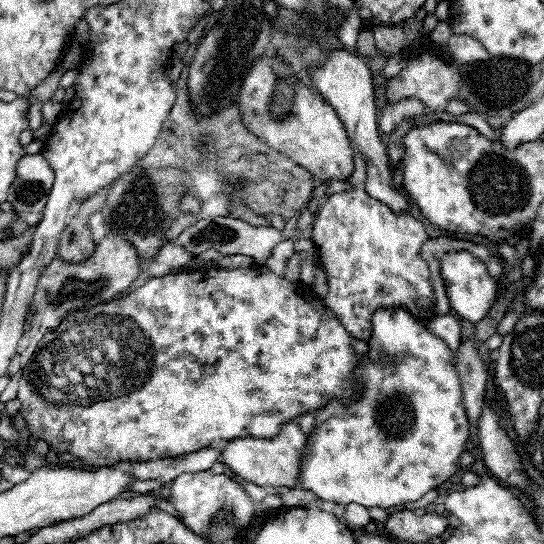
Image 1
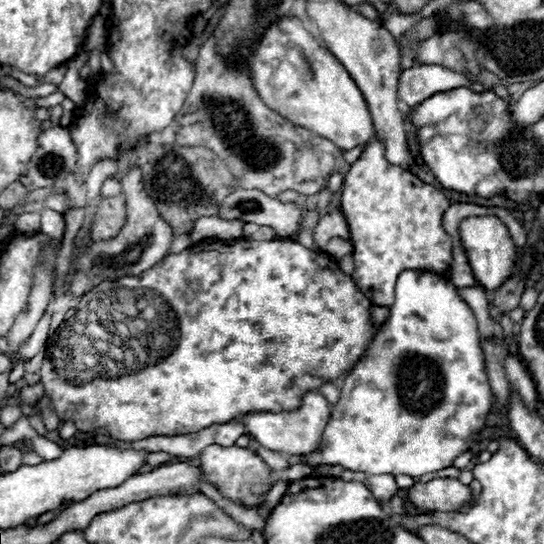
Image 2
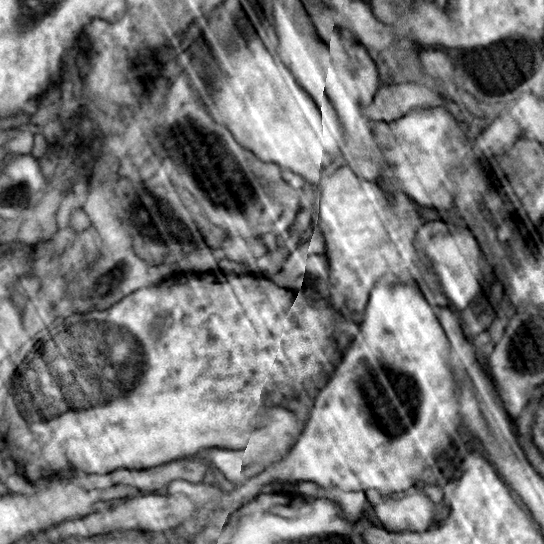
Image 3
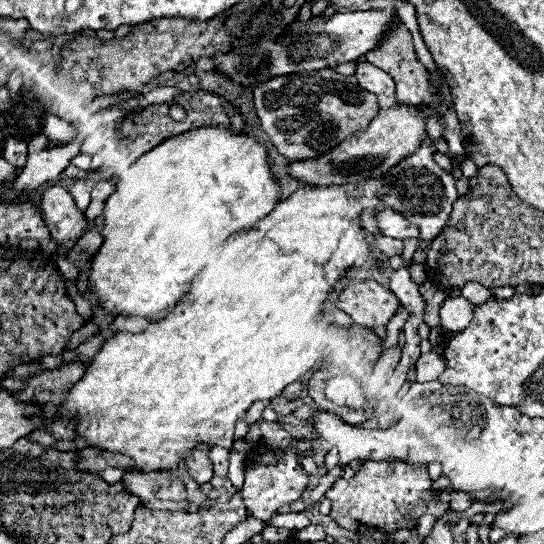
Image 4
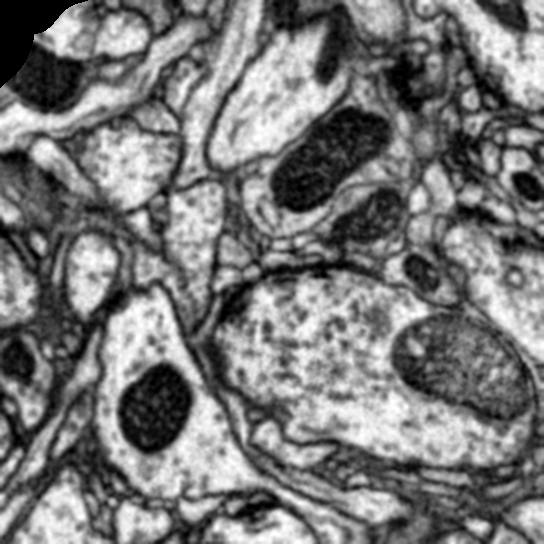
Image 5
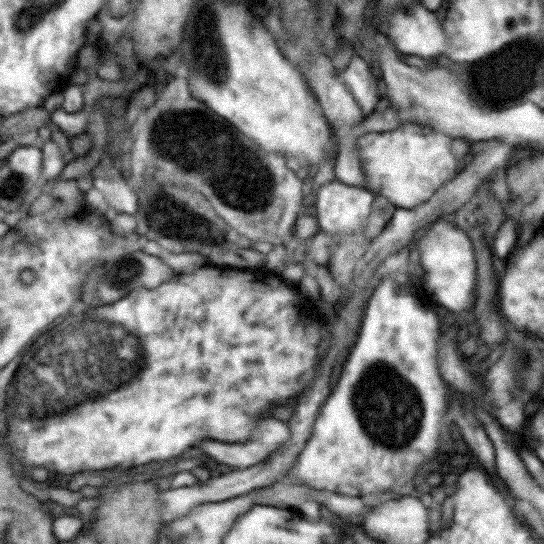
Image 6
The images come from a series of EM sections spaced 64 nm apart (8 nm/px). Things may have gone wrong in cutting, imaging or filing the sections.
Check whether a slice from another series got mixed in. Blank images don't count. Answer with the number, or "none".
4

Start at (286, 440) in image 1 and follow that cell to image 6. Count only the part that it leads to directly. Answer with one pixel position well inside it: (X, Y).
(269, 434)

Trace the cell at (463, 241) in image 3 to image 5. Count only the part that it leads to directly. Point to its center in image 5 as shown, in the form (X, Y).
(92, 264)

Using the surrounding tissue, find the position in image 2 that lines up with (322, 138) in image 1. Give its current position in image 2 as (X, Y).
(346, 108)

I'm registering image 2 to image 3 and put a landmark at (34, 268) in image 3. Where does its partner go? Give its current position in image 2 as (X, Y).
(64, 236)

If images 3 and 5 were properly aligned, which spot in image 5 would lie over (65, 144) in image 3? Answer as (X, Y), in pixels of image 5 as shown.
(473, 138)

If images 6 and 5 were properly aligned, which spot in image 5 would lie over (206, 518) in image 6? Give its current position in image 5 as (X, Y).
(337, 518)

